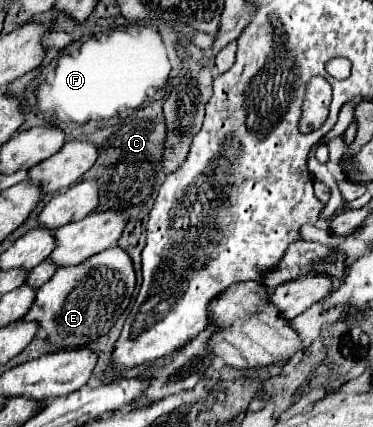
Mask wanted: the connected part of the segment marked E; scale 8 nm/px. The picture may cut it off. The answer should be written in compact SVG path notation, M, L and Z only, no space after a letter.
M110 247L84 263L60 267L56 275L38 289L36 301L24 321L36 321L48 335L48 341L56 343L60 349L84 347L110 331L126 311L134 285L136 275L130 255L122 247Z

